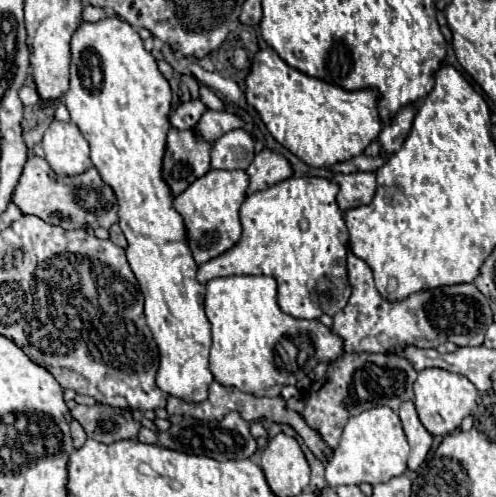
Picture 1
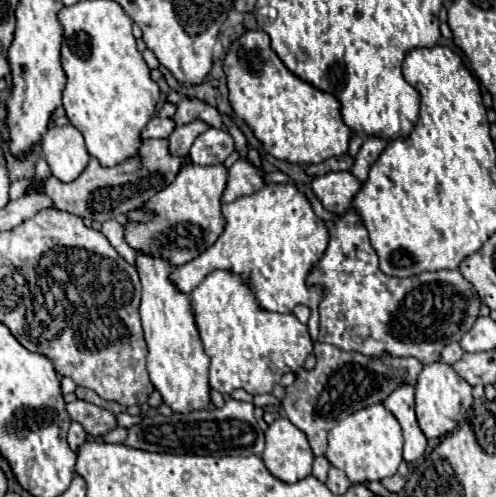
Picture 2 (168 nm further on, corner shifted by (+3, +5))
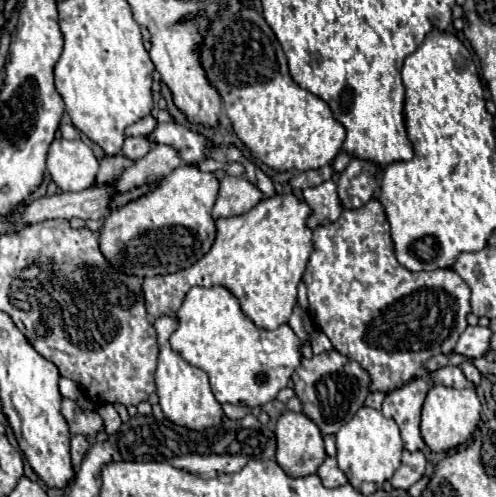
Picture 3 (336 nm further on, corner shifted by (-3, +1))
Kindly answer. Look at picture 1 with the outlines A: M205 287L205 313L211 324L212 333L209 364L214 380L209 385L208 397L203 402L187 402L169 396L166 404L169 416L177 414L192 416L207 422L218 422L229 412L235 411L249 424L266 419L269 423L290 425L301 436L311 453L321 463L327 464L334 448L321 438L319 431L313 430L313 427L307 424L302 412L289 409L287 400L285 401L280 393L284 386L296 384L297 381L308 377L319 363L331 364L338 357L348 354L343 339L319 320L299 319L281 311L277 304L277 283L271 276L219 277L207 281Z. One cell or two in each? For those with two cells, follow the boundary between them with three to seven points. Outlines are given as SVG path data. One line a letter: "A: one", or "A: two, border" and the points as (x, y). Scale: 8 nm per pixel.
A: two, border (214, 380), (225, 386), (235, 387), (257, 396), (279, 396)

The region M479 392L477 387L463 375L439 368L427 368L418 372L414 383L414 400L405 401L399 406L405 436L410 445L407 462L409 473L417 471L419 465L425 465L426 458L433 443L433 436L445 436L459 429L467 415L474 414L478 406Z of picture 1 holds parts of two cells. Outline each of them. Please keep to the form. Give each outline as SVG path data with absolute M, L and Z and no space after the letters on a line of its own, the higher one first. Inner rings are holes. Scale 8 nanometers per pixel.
M427 368L418 372L414 383L414 405L419 421L432 436L445 436L459 429L467 415L474 414L478 406L477 387L463 375L439 368Z
M414 400L403 402L399 406L398 414L410 445L407 467L412 474L412 471L419 469L419 465L425 465L434 437L419 421Z

